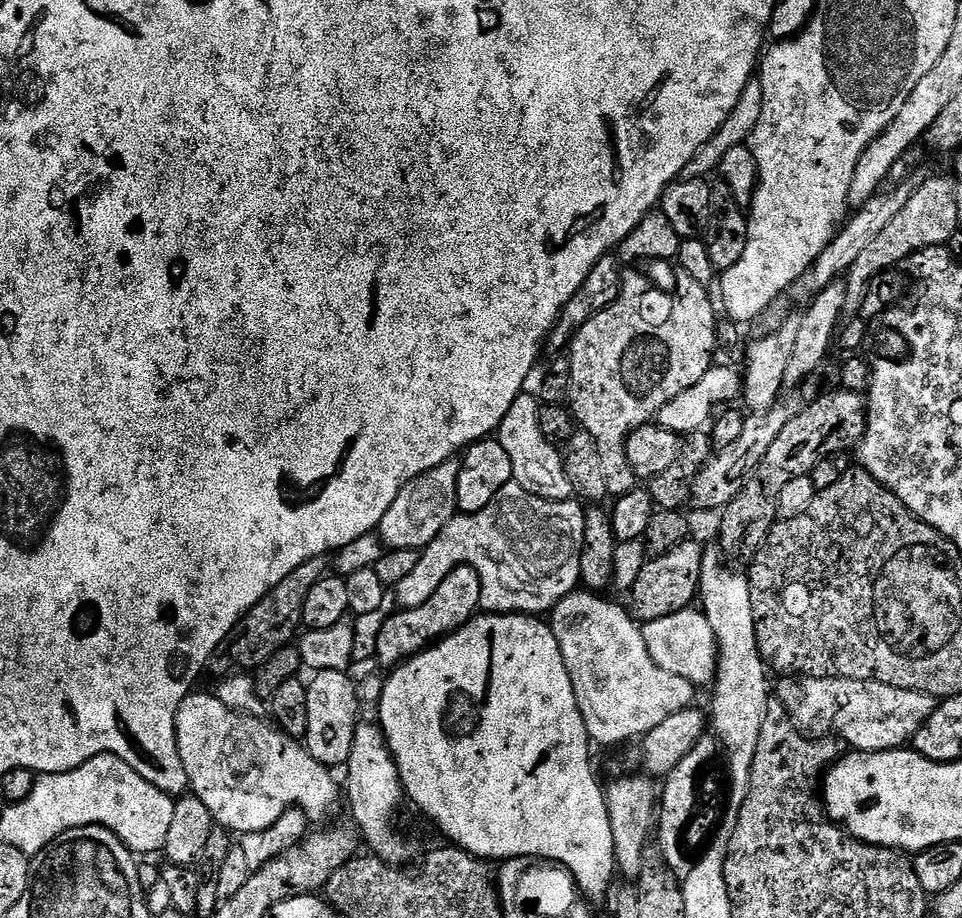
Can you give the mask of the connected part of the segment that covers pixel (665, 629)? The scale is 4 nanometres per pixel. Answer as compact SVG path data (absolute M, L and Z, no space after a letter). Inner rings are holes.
M689 606L664 618L645 621L641 632L647 653L660 670L686 678L698 688L713 683L717 671L717 644L708 618L702 611Z

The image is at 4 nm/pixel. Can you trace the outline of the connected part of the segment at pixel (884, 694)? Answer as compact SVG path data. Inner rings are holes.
M808 678L804 685L788 684L781 690L780 696L792 715L791 723L801 733L816 738L833 731L844 741L849 749L857 752L894 752L903 749L921 728L926 718L934 714L938 703L937 697L924 692L902 690L898 686L886 686L873 680L841 680L839 678Z

